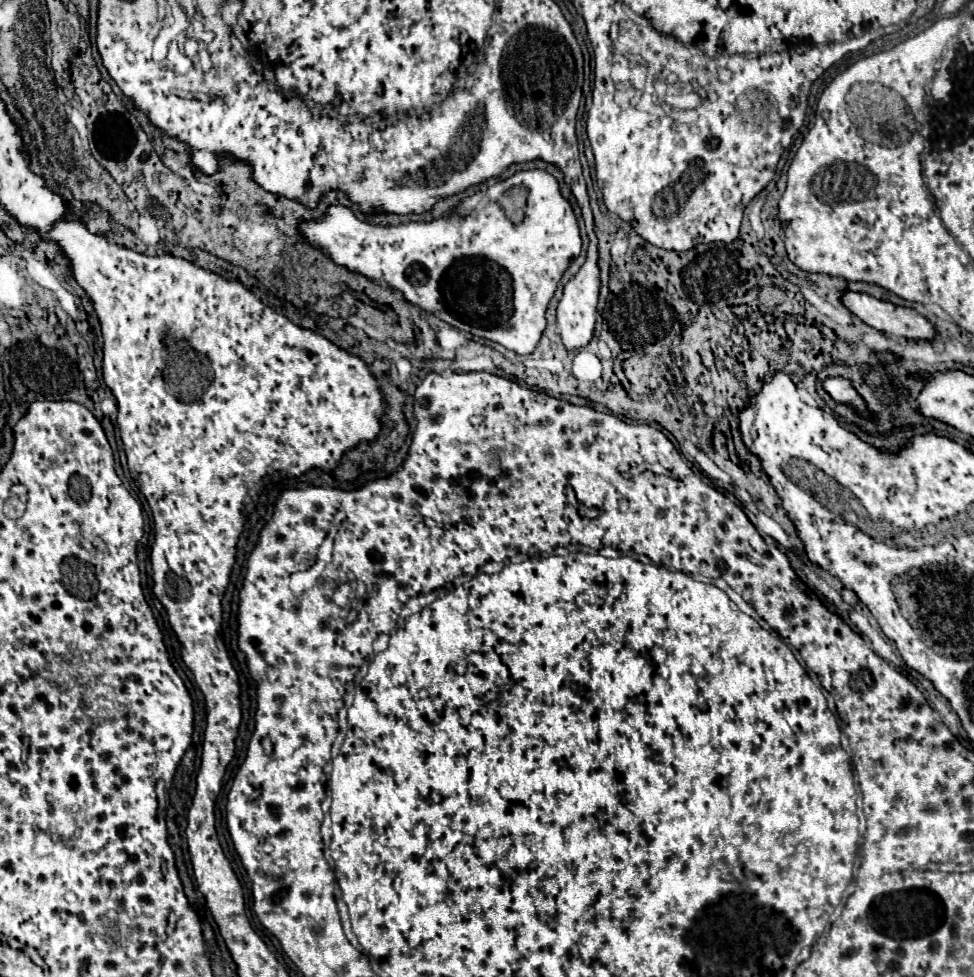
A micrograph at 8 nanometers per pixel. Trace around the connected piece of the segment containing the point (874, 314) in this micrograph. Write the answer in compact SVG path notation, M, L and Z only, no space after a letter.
M846 290L840 296L840 300L856 318L860 318L864 324L884 334L894 334L898 338L908 338L908 340L934 338L932 324L912 308L896 306L892 302L884 302L874 296L850 290Z

